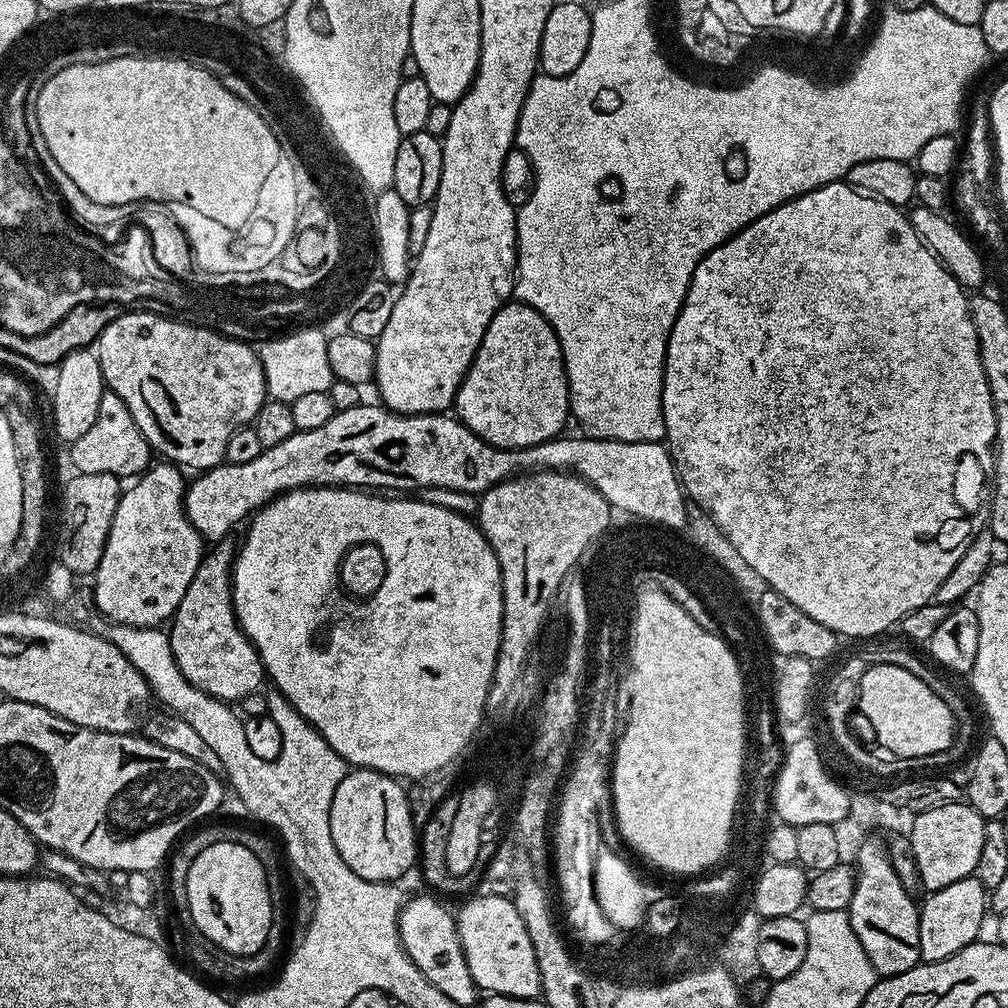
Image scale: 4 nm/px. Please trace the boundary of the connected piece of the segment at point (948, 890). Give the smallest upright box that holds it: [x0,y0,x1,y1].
[919,874,988,964]

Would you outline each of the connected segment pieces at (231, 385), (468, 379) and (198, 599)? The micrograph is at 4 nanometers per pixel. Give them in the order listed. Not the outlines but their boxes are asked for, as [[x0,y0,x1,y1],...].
[[94,312,268,470],[454,302,570,448],[167,538,266,702]]

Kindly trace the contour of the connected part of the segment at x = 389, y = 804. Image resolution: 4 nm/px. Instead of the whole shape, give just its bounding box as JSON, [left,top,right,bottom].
[330,767,418,882]

